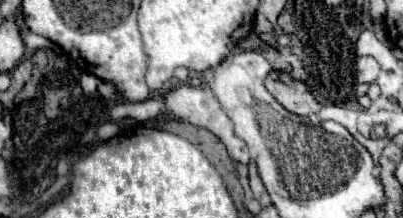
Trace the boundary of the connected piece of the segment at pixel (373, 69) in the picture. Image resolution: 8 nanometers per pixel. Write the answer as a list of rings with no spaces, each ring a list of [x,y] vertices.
[[[363,56],[357,60],[357,82],[367,82],[373,84],[379,76],[379,62],[371,56]]]

